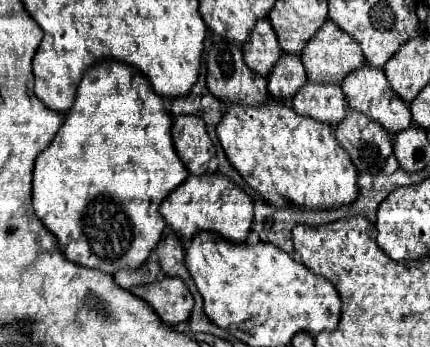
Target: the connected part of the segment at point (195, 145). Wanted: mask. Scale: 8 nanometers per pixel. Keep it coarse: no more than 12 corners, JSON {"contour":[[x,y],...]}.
{"contour":[[196,115],[174,119],[172,139],[192,175],[216,149]]}

